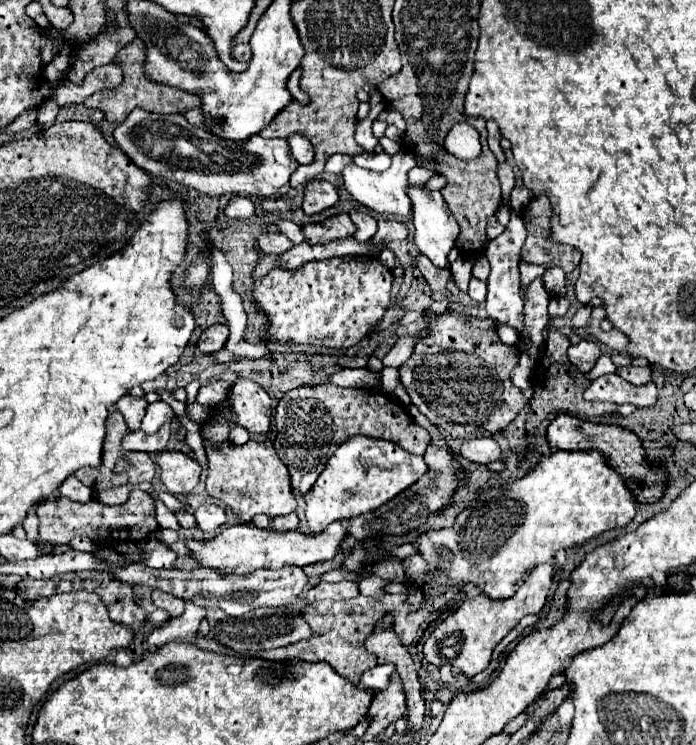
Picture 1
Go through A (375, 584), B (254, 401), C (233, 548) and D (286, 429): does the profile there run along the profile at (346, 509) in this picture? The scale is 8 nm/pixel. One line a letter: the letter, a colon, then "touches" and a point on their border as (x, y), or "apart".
A: apart
B: apart
C: touches (327, 526)
D: touches (367, 437)

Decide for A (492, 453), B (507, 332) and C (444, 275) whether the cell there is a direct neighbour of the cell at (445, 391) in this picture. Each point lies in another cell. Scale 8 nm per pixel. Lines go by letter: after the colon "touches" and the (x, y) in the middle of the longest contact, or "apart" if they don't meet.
A: touches (476, 436)
B: touches (502, 340)
C: apart

